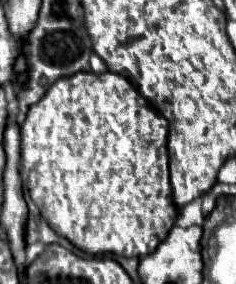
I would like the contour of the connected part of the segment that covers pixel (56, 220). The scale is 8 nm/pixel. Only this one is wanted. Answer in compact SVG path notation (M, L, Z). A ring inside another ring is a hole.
M78 72L74 76L68 78L58 78L44 94L44 98L36 104L30 106L26 120L20 128L20 140L22 140L22 172L26 174L26 186L30 192L32 202L38 206L40 216L46 220L46 224L62 238L68 238L76 248L80 248L82 252L88 254L124 254L124 256L136 256L142 258L150 252L154 252L154 248L158 248L158 244L168 236L170 228L176 222L178 216L178 208L172 200L172 186L170 186L169 174L169 156L166 150L166 136L168 136L168 120L164 116L160 116L156 110L152 110L152 106L148 104L148 100L144 96L140 96L140 92L120 74L114 72L104 72L104 74L94 74L94 72Z

